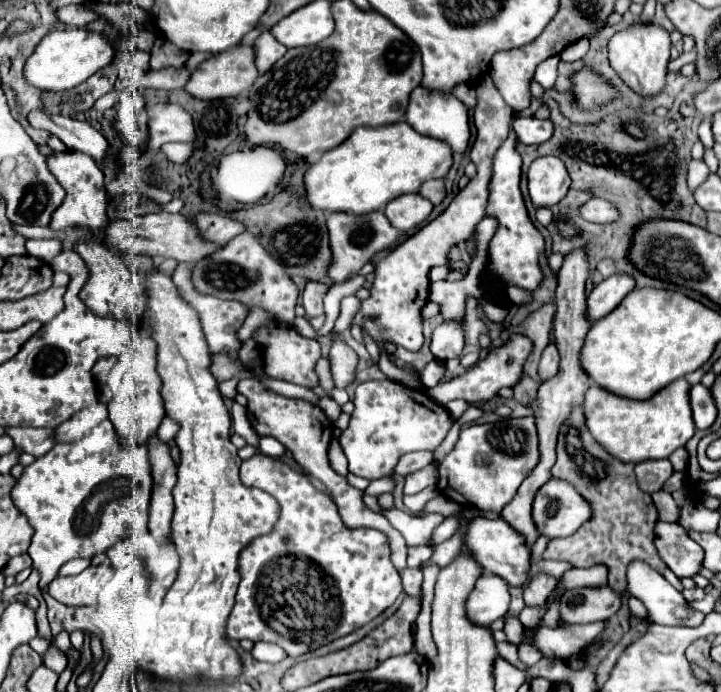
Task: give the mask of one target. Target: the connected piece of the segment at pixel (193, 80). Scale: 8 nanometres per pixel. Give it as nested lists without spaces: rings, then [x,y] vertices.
[[[236,46],[230,48],[226,52],[214,54],[212,58],[204,60],[198,64],[198,68],[192,72],[188,84],[186,84],[186,92],[190,92],[196,98],[202,100],[216,100],[216,98],[230,98],[230,96],[238,96],[246,90],[250,90],[252,82],[258,78],[258,70],[254,64],[254,46]]]

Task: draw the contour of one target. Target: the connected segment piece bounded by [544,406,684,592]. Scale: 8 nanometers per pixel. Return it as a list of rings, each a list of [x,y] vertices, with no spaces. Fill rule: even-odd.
[[[574,406],[572,414],[564,420],[556,444],[558,460],[552,468],[552,476],[564,478],[576,486],[576,490],[590,502],[592,516],[584,522],[572,536],[550,540],[544,560],[566,560],[576,568],[590,568],[594,564],[606,564],[610,568],[608,586],[612,590],[626,590],[626,566],[632,560],[642,560],[658,570],[676,590],[684,590],[680,578],[662,562],[654,546],[654,526],[658,522],[658,512],[652,504],[650,494],[638,488],[632,462],[618,462],[612,458],[590,434],[584,418],[582,406]]]

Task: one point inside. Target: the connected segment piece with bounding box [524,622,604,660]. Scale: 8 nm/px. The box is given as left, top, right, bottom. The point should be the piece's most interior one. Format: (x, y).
(561, 642)

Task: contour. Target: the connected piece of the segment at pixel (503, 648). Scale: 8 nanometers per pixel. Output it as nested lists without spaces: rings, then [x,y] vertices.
[[[508,641],[497,643],[496,647],[499,656],[506,659],[509,663],[514,665],[516,668],[520,670],[527,670],[527,666],[519,660],[518,647],[514,646]]]

